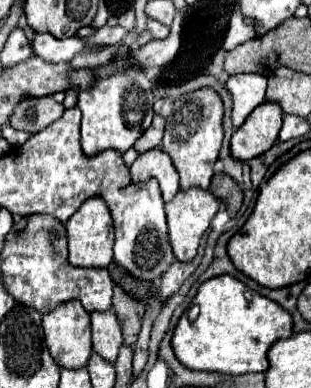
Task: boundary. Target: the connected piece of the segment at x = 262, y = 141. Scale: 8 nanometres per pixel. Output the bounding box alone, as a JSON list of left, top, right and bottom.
[231,102,283,160]

